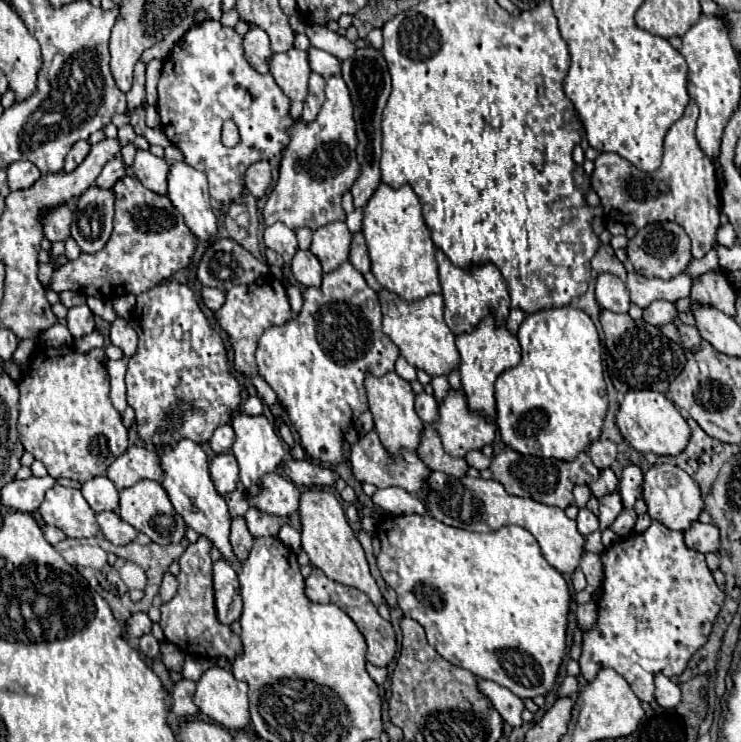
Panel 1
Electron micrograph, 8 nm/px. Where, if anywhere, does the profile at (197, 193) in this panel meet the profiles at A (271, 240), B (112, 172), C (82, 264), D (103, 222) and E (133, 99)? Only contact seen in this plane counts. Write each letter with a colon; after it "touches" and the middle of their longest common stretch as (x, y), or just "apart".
A: apart
B: apart
C: touches (182, 217)
D: apart
E: apart

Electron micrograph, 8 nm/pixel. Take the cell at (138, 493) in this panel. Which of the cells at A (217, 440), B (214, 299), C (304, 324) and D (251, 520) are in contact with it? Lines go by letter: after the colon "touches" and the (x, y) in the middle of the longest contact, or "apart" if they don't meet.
A: apart
B: apart
C: apart
D: apart

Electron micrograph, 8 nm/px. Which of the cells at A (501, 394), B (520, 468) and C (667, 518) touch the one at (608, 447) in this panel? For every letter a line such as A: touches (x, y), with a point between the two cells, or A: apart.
A: touches (592, 443)
B: touches (592, 461)
C: apart

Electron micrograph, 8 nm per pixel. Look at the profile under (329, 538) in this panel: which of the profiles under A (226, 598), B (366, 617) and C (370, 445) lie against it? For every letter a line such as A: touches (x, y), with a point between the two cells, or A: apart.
A: apart
B: touches (347, 585)
C: apart

